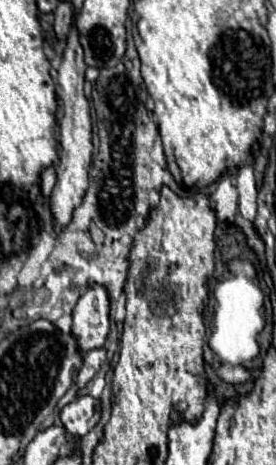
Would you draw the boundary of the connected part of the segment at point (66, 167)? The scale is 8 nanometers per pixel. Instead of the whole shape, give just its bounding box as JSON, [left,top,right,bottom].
[51,27,91,229]

